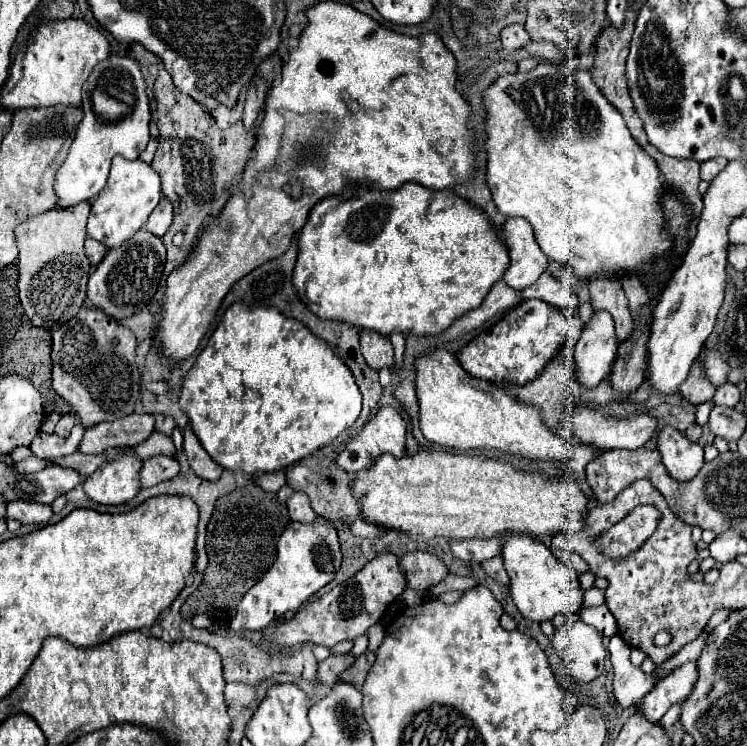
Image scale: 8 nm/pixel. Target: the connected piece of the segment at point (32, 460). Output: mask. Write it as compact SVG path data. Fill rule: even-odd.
M30 456L30 458L22 460L22 462L16 462L12 468L14 468L16 472L20 472L20 474L32 474L32 472L38 472L38 470L46 468L48 464L50 464L50 462L44 462L44 460L40 460L40 458L36 458L36 456Z

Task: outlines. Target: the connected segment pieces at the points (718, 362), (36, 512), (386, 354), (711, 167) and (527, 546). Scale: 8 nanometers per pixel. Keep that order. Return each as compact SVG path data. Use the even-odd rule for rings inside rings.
M706 348L702 350L702 362L704 362L706 374L712 380L712 384L722 386L722 382L726 382L726 376L730 372L726 362L722 362L722 358L718 358L716 354L710 354L710 350L706 350Z
M16 500L8 504L8 518L20 520L22 524L46 524L50 516L52 516L50 506L24 502L24 500Z
M360 332L360 348L364 354L364 360L374 370L380 370L384 366L394 366L394 348L390 344L388 336L376 334L376 332Z
M712 158L712 160L706 160L706 162L702 162L702 166L700 166L700 176L702 176L702 180L706 180L706 182L712 182L716 176L718 176L718 172L726 166L726 158Z
M508 534L502 548L506 572L510 576L510 594L520 614L532 622L552 620L556 614L578 614L584 604L584 590L580 588L578 572L550 554L550 550L530 536Z

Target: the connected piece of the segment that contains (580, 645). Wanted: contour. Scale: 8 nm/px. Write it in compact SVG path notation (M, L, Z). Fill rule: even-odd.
M578 620L562 630L556 628L552 646L574 680L592 682L604 672L606 648L602 644L602 634L592 626Z

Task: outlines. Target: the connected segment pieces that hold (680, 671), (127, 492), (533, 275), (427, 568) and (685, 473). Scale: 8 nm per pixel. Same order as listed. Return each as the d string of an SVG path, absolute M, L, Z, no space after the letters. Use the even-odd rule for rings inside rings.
M694 662L682 664L670 676L660 680L654 686L654 690L650 690L642 698L642 704L638 704L638 710L644 714L644 718L658 724L660 718L668 712L668 708L672 704L682 702L682 698L686 698L686 694L690 694L690 690L694 688L694 678L698 678L696 664Z
M122 448L114 460L106 460L82 486L98 504L130 502L140 492L142 460L134 456L134 448Z
M508 218L502 228L504 242L510 250L510 266L504 272L504 282L514 290L524 290L540 278L548 266L548 258L540 250L526 218Z
M410 552L400 560L400 566L408 578L408 588L430 590L448 576L446 564L430 552Z
M666 426L658 434L658 450L662 454L662 462L672 478L678 482L692 480L702 464L702 446L698 442L690 442L682 432Z

